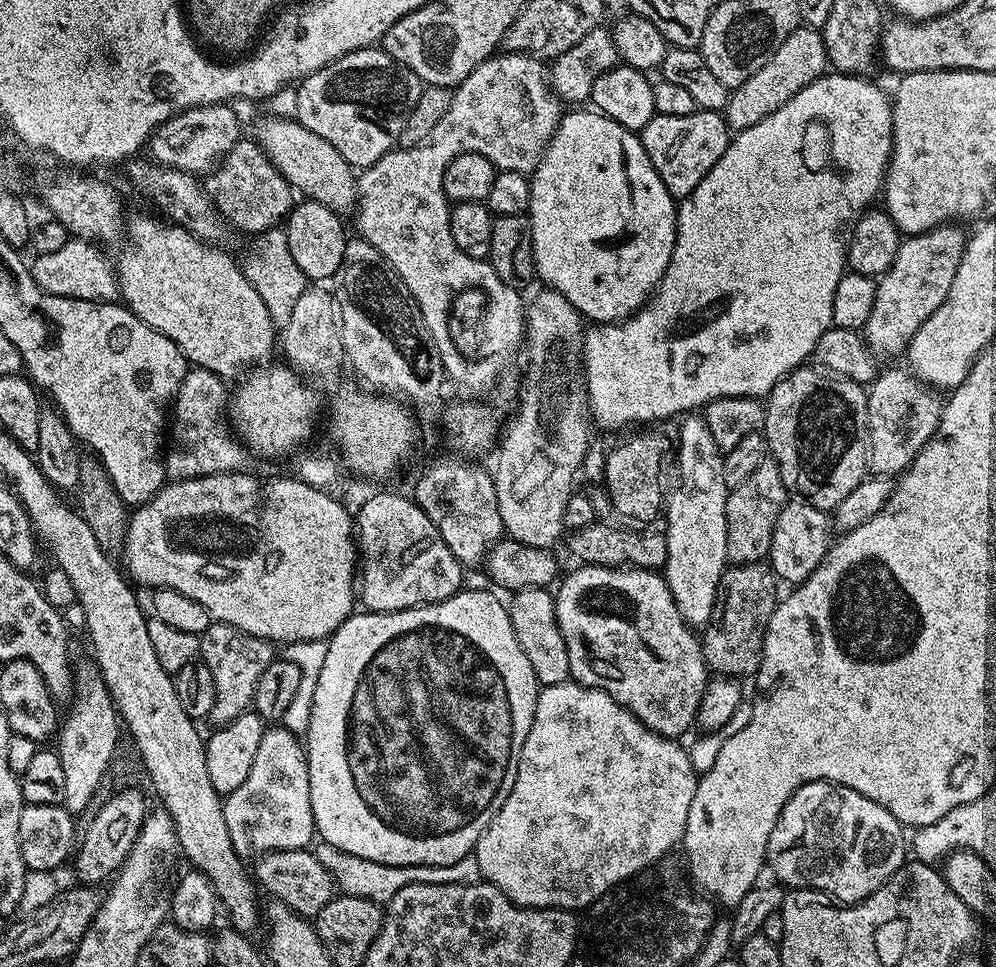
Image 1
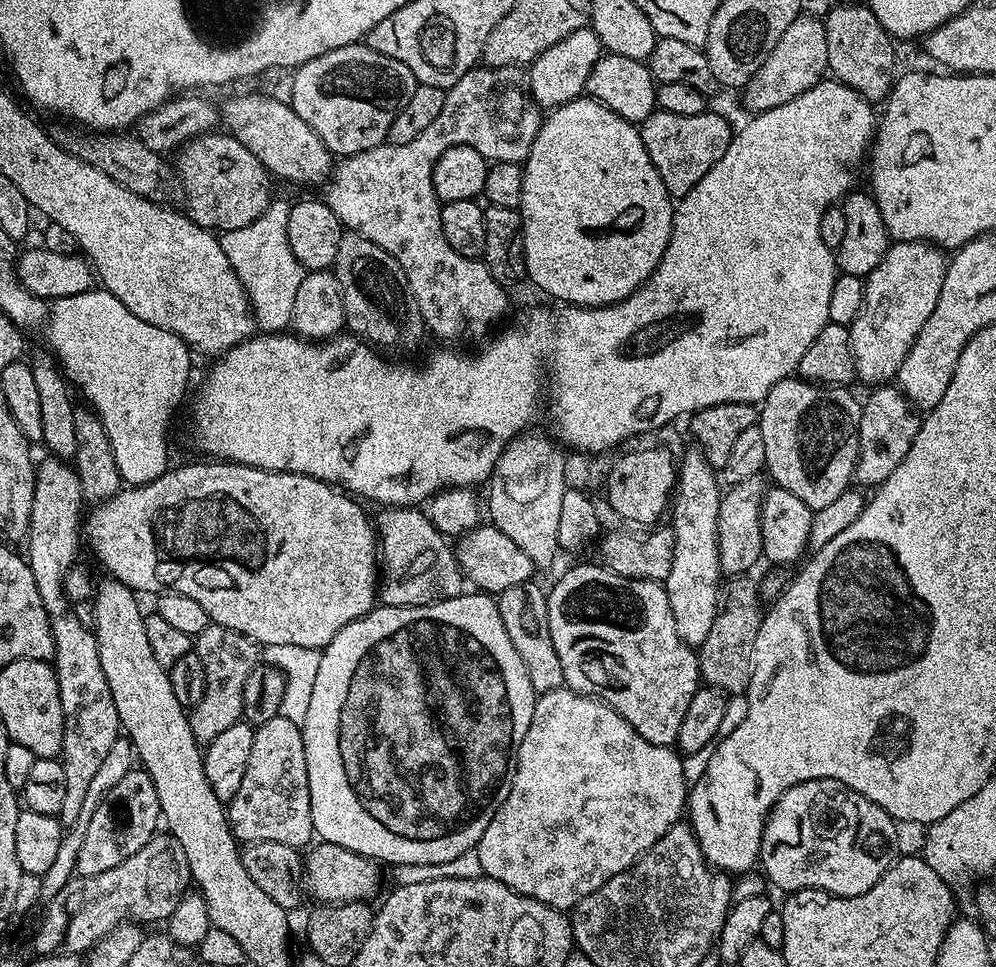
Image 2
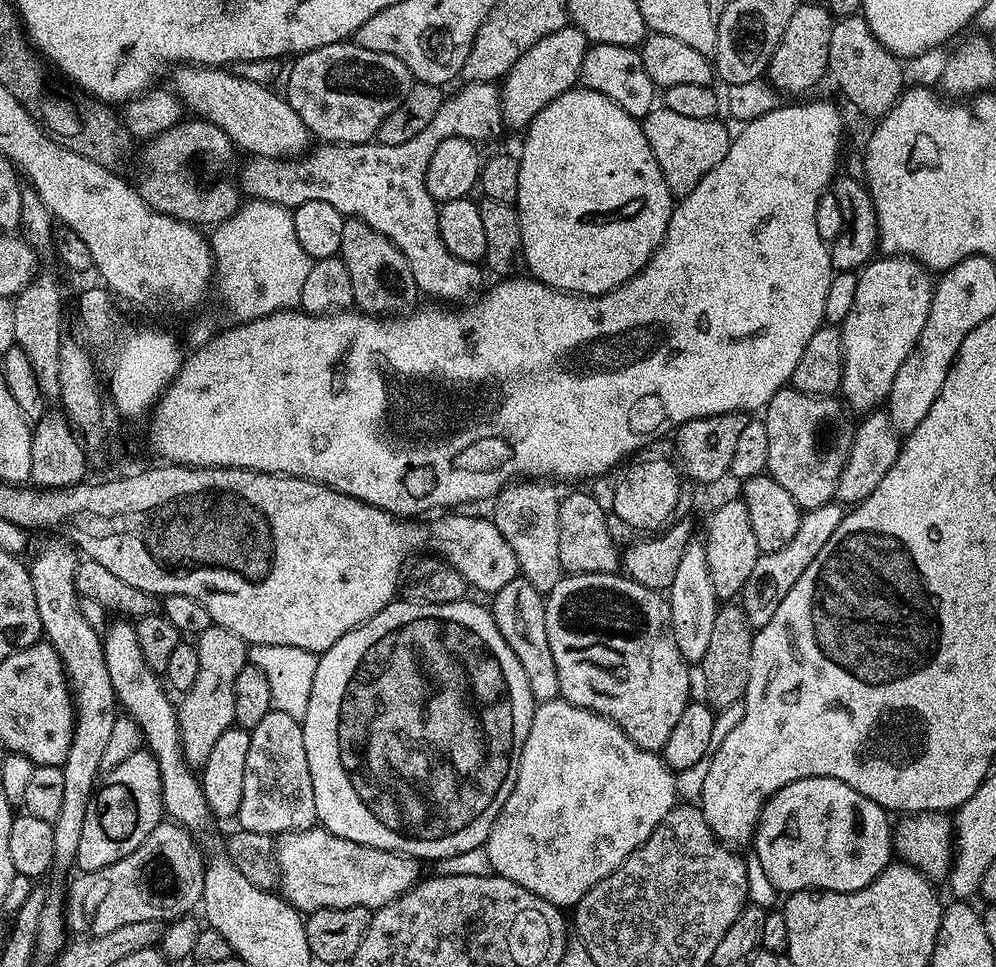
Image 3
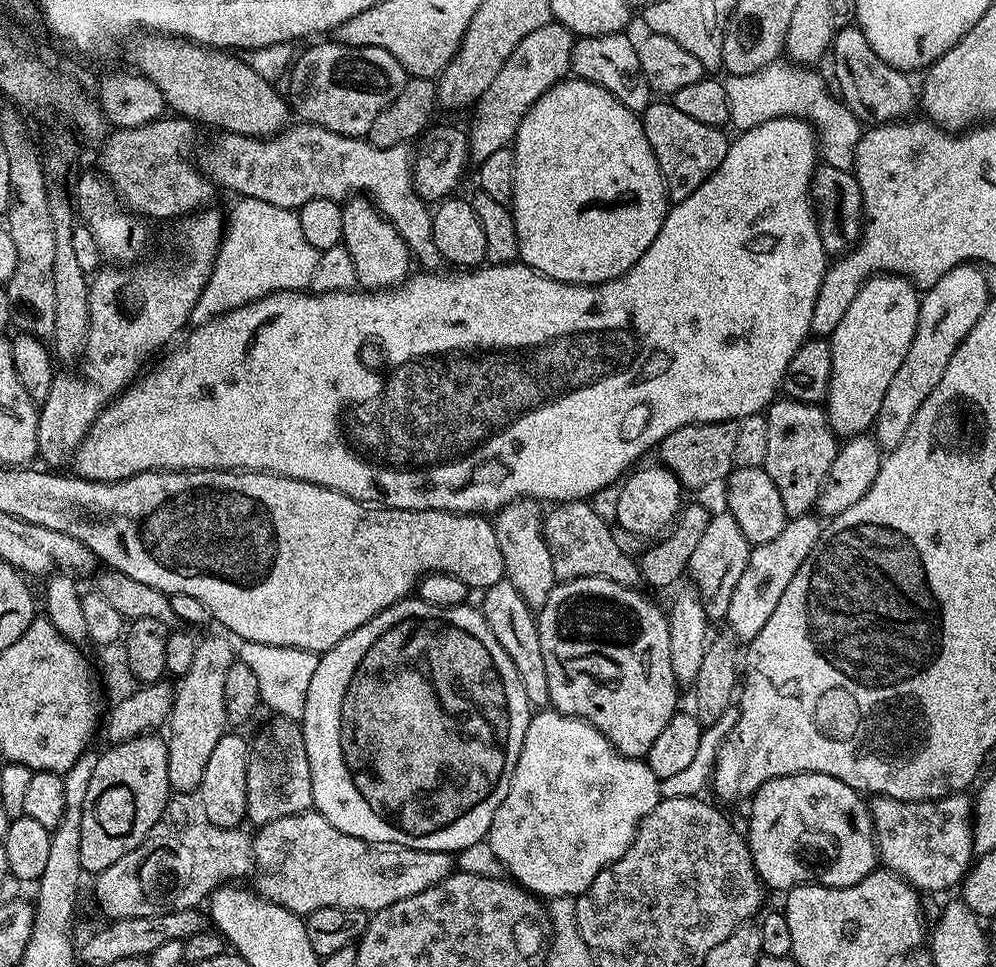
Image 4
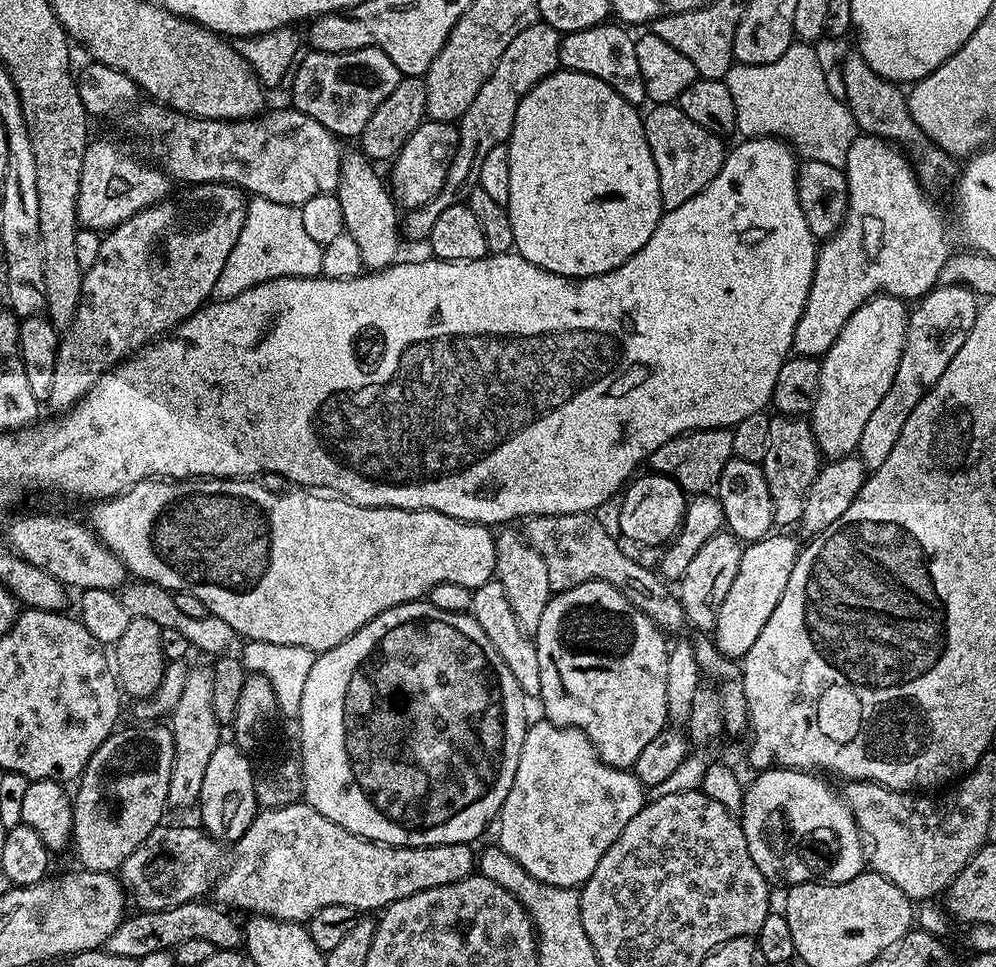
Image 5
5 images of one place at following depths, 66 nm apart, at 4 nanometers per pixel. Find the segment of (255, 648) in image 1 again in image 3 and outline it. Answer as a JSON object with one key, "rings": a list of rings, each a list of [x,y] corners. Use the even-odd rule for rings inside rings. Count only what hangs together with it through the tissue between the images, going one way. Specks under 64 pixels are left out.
{"rings":[[[215,626],[206,629],[195,641],[198,650],[198,678],[190,690],[183,693],[179,701],[176,717],[180,723],[180,741],[184,760],[194,770],[203,769],[210,750],[228,728],[236,724],[236,683],[248,663],[249,645],[238,634]]]}

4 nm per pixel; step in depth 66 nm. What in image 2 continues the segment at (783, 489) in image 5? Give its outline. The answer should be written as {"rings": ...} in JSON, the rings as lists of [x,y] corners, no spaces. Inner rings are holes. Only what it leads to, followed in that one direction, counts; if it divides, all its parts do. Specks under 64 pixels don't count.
{"rings":[[[789,378],[779,380],[770,389],[758,408],[758,427],[766,445],[767,475],[772,475],[771,483],[777,488],[790,490],[790,494],[802,498],[806,506],[813,510],[830,506],[838,494],[849,491],[856,474],[856,464],[860,461],[860,409],[861,401],[855,400],[844,386],[811,384],[809,380]]]}

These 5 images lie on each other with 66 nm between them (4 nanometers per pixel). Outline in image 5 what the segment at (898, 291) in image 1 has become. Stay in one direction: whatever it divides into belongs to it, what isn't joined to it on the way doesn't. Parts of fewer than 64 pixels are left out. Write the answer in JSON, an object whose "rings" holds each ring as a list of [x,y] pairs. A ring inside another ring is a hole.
{"rings":[[[872,296],[842,326],[842,334],[830,346],[830,350],[820,360],[820,389],[818,402],[814,402],[810,413],[812,433],[821,453],[828,458],[851,456],[859,449],[862,429],[874,414],[878,402],[886,398],[886,390],[890,390],[890,382],[894,382],[894,374],[898,370],[898,362],[902,358],[902,350],[906,346],[906,330],[908,329],[908,314],[910,308],[905,301],[897,296]]]}

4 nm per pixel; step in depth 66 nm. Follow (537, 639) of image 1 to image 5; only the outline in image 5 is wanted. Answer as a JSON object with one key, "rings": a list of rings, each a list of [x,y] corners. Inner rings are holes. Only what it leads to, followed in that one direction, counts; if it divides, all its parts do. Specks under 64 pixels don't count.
{"rings":[[[493,578],[487,580],[482,586],[472,589],[470,614],[478,622],[478,626],[482,626],[486,638],[490,638],[490,643],[494,645],[494,650],[498,650],[502,662],[506,662],[510,674],[514,674],[514,679],[524,691],[525,697],[539,697],[542,690],[542,673],[538,667],[536,642],[529,633],[522,630],[522,626],[518,626],[518,618],[514,618],[514,610],[510,610],[510,598],[506,598],[506,590],[500,580]]]}

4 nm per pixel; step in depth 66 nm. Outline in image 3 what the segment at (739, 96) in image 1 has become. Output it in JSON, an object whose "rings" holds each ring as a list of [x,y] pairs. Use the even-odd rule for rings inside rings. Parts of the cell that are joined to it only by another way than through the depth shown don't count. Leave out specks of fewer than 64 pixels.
{"rings":[[[802,2],[798,10],[794,10],[768,63],[766,80],[776,89],[777,93],[808,92],[820,79],[828,76],[830,34],[833,23],[834,17],[823,3]]]}

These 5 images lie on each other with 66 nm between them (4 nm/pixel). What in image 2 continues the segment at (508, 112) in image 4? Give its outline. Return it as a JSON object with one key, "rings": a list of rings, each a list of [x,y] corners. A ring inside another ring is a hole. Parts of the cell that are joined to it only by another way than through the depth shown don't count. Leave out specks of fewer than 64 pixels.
{"rings":[[[591,26],[574,30],[574,34],[566,34],[562,42],[554,42],[550,50],[542,50],[542,54],[538,54],[538,58],[527,65],[527,91],[544,110],[581,99],[585,95],[586,78],[590,78],[590,70],[594,70],[594,62],[598,62],[601,55],[600,39]]]}

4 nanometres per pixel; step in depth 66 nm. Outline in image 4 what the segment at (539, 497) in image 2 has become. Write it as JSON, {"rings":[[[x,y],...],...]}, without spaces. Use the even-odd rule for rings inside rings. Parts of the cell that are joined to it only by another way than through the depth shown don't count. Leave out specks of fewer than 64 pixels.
{"rings":[[[511,500],[494,516],[498,546],[502,549],[504,559],[504,575],[534,610],[546,606],[550,590],[558,583],[554,574],[554,561],[550,558],[550,550],[544,537],[545,513],[540,512],[540,508],[541,505],[535,500]]]}

